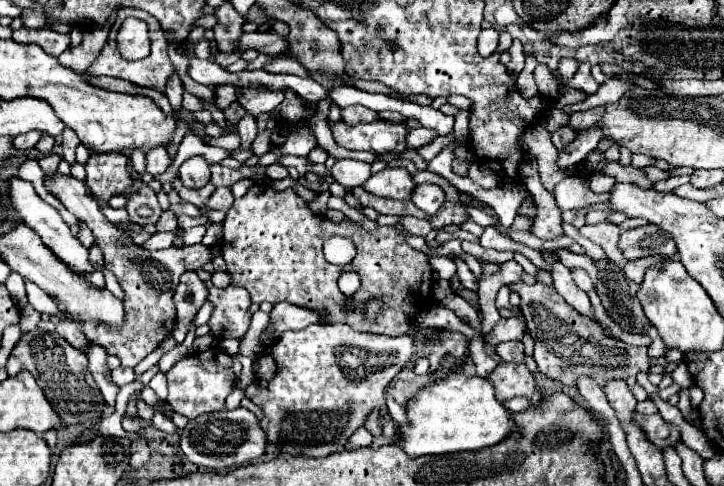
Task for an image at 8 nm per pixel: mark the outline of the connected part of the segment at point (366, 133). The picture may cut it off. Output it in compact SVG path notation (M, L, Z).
M378 120L372 124L330 124L334 140L348 150L368 150L376 154L386 152L404 152L406 150L406 126Z

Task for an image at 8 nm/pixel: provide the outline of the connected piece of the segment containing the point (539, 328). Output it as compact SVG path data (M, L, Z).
M524 282L518 284L507 285L512 292L518 292L522 302L520 308L528 320L528 328L530 328L530 336L534 338L534 360L538 364L538 370L542 374L546 374L552 380L558 380L566 386L576 386L580 376L590 376L592 380L598 382L598 386L606 386L610 380L626 380L628 376L636 376L638 370L648 370L650 368L650 358L644 346L630 346L618 338L606 336L602 326L582 314L578 314L574 308L570 308L566 304L566 300L552 288L552 286L544 286L544 284L534 284L528 286Z

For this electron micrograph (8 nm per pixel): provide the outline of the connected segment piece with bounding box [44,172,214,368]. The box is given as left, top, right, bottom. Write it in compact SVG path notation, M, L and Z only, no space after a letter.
M60 172L44 174L44 186L50 194L54 194L78 220L82 220L94 234L98 248L104 254L104 266L116 276L118 284L124 288L124 304L126 304L126 328L122 332L110 332L110 328L98 328L98 324L84 324L84 336L106 348L108 354L120 358L122 366L134 368L140 360L146 358L166 336L172 334L176 324L176 308L172 302L174 288L178 286L178 278L184 270L198 270L202 264L212 260L214 246L182 246L182 248L166 248L166 250L148 250L140 244L134 244L128 230L120 230L116 224L108 222L100 212L96 200L86 192L82 180L74 176L64 176Z

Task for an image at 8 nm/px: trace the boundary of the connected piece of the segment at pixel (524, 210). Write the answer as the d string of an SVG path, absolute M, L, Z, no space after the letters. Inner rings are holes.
M526 196L524 202L522 202L522 206L520 206L520 210L518 210L518 214L528 216L530 220L534 220L536 218L536 210L538 210L538 206L534 202L534 196Z

